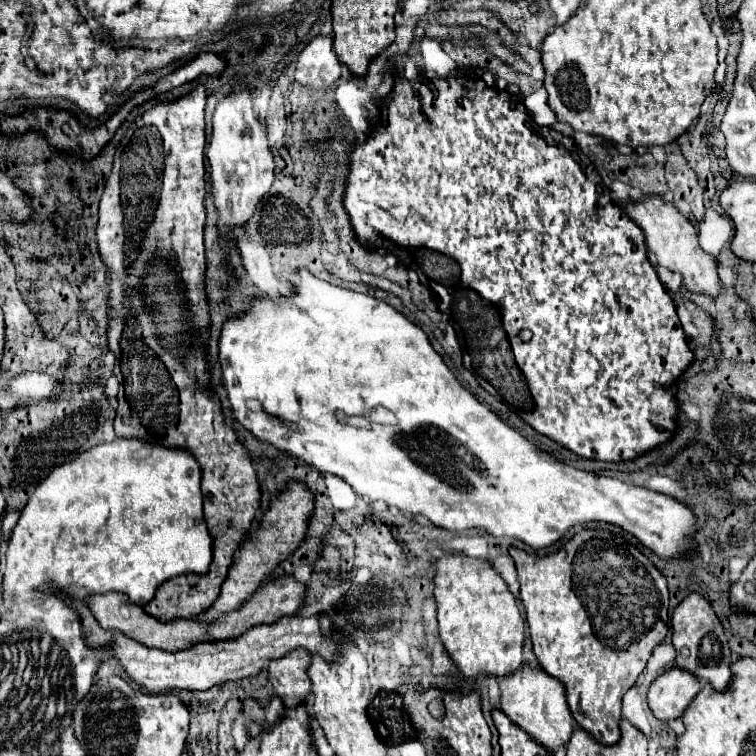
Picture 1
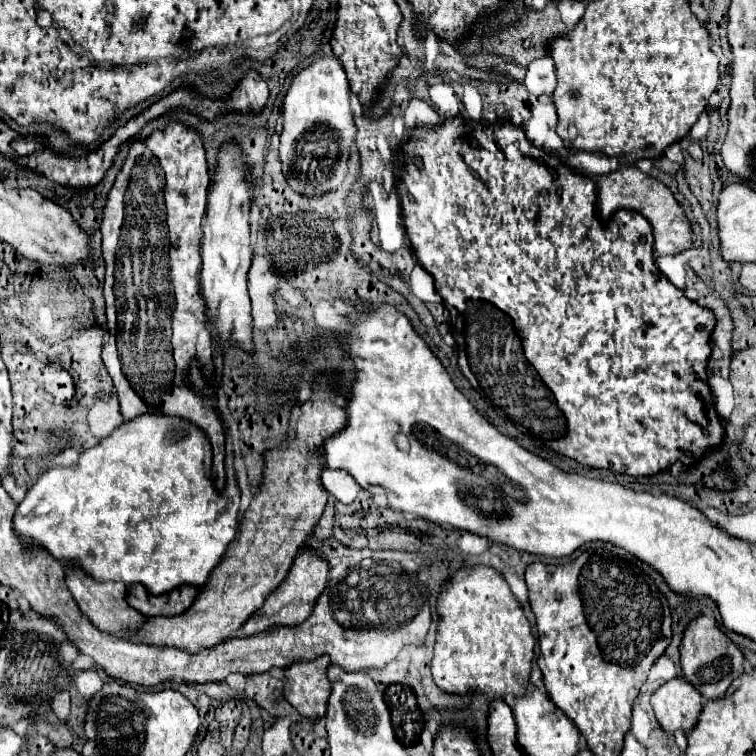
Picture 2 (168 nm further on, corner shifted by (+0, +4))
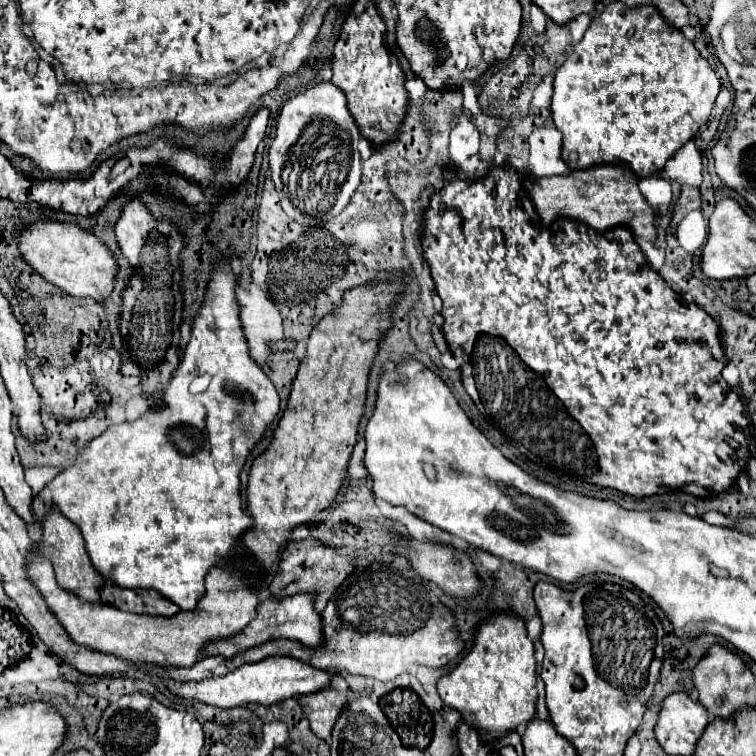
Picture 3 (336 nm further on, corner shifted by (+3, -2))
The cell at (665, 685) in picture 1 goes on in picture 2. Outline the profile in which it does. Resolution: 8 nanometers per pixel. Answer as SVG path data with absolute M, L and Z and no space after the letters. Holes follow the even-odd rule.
M673 678L665 682L653 696L651 706L659 726L667 734L681 730L687 734L695 728L705 698L685 678Z

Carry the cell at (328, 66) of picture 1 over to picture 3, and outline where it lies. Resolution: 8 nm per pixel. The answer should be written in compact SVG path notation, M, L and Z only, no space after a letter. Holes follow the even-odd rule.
M318 82L282 106L268 156L276 192L292 220L300 222L300 212L322 212L332 218L346 208L360 182L358 138L360 132L348 112L346 94L332 82ZM330 122L338 130L328 130Z

